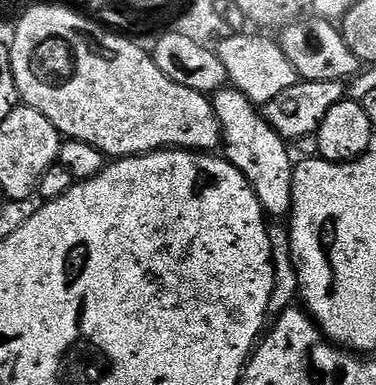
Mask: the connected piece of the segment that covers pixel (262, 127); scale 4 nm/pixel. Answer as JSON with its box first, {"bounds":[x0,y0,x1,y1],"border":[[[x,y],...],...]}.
{"bounds":[211,85,294,216],"border":[[[225,85],[221,87],[219,91],[211,96],[211,100],[214,113],[218,117],[220,138],[223,146],[225,148],[228,146],[228,152],[226,152],[228,162],[235,165],[246,177],[246,181],[251,183],[258,201],[264,207],[265,216],[287,216],[292,210],[292,172],[294,170],[294,158],[292,159],[291,153],[288,152],[289,144],[270,126],[256,104],[252,103],[233,86]]]}

